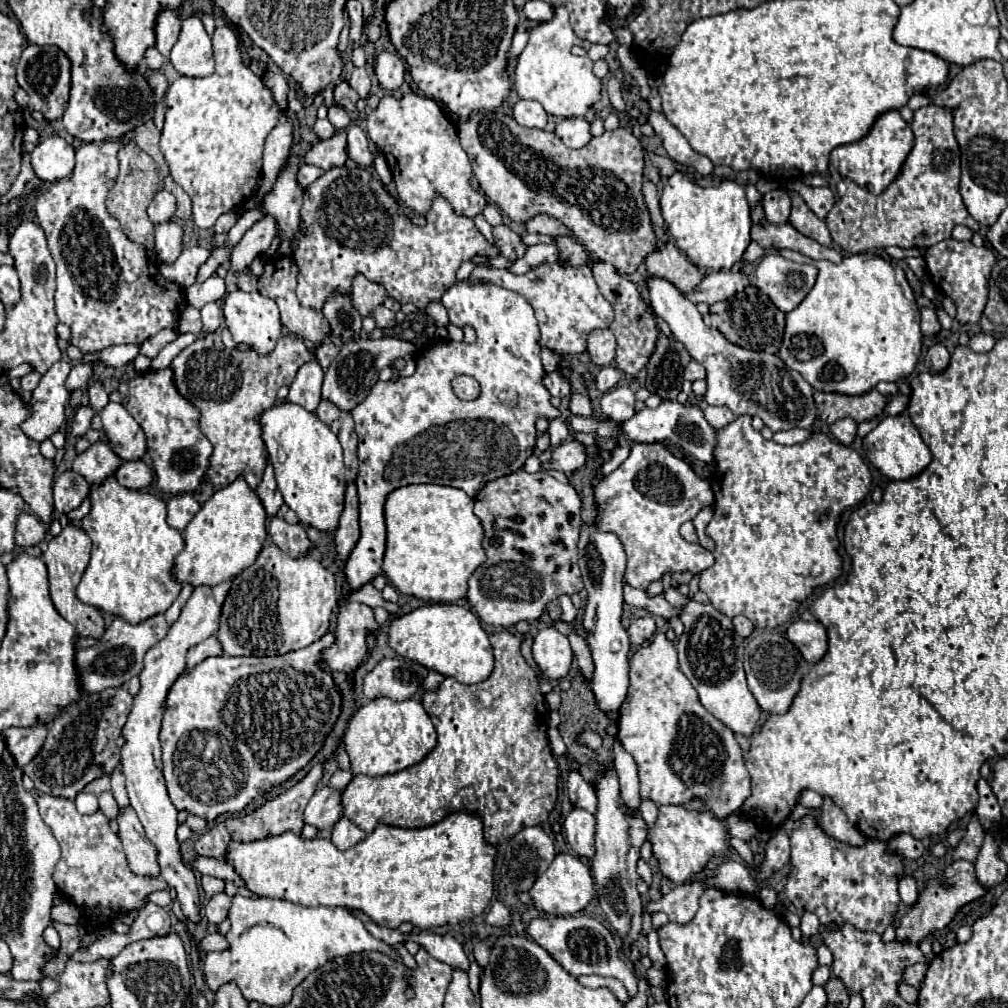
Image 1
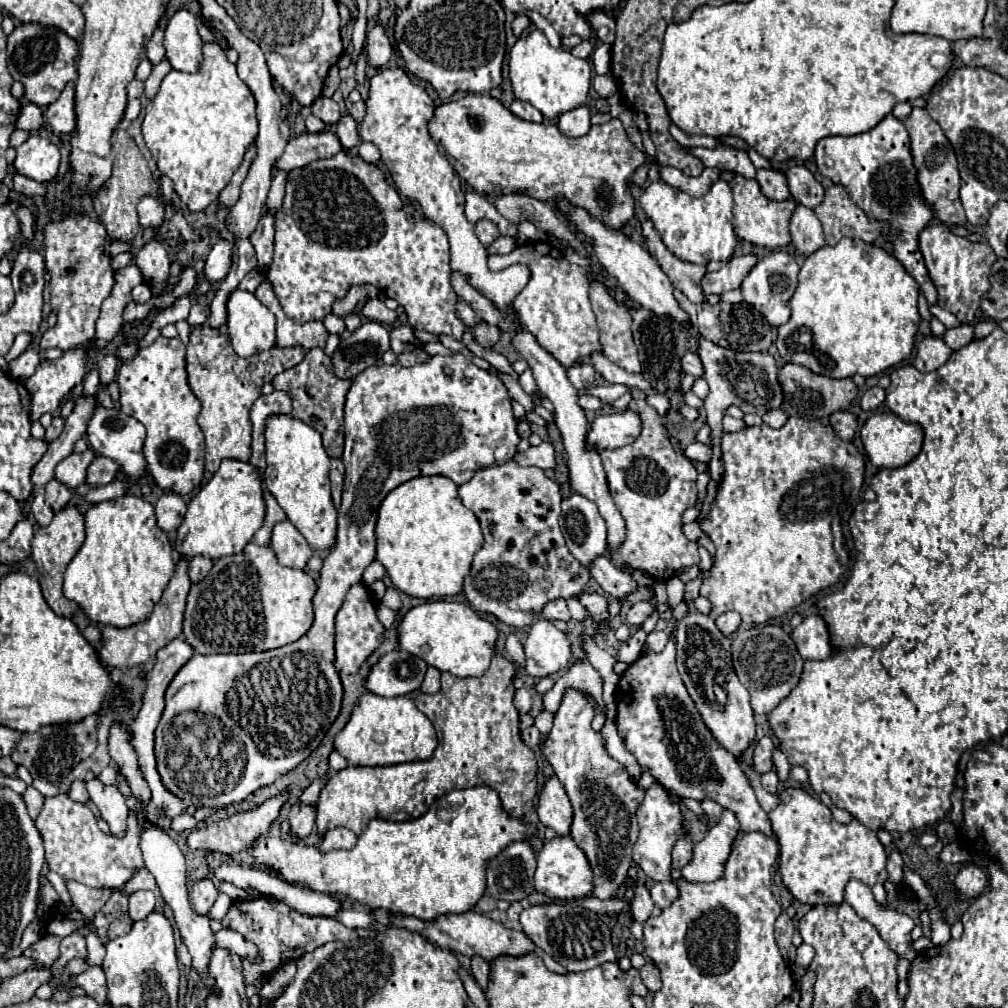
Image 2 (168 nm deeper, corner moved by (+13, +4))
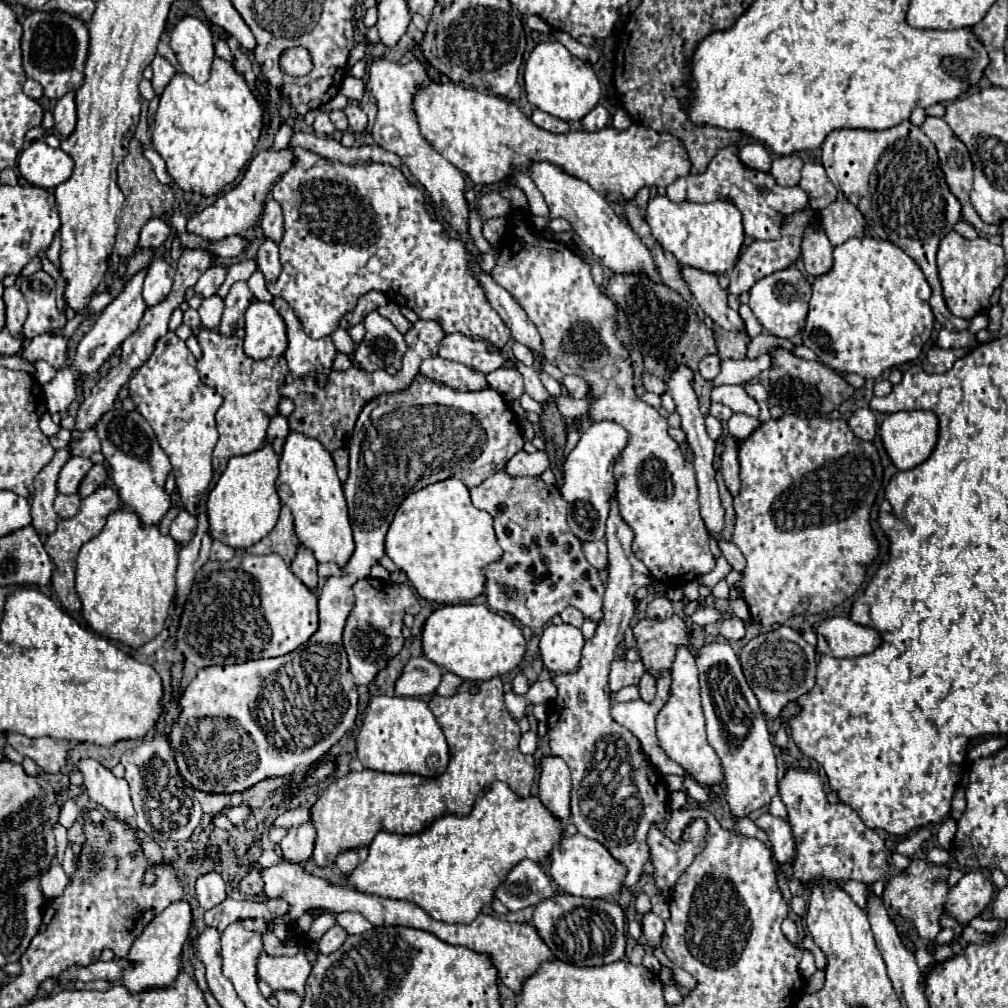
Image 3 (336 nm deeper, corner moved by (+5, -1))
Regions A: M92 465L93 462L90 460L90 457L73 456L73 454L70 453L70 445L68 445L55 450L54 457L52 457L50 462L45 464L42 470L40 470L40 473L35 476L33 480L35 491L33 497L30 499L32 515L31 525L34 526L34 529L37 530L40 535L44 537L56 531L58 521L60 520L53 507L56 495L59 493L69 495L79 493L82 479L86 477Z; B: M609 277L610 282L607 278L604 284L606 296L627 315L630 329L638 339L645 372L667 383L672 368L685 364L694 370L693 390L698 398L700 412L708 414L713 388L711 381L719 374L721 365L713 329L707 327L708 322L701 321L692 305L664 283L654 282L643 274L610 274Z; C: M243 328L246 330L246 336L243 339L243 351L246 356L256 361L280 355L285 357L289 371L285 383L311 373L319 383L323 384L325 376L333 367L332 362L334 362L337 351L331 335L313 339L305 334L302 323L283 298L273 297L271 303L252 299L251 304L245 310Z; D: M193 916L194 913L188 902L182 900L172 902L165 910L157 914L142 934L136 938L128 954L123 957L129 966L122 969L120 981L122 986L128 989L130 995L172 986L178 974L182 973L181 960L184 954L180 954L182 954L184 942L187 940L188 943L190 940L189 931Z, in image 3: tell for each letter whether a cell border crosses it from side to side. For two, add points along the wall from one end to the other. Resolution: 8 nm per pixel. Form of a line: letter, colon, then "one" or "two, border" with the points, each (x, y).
A: two, border (72, 454), (59, 470), (56, 483), (58, 493)
B: two, border (716, 355), (706, 355), (696, 366), (697, 370), (710, 381)
C: two, border (271, 303), (285, 326), (287, 346), (283, 354)
D: one

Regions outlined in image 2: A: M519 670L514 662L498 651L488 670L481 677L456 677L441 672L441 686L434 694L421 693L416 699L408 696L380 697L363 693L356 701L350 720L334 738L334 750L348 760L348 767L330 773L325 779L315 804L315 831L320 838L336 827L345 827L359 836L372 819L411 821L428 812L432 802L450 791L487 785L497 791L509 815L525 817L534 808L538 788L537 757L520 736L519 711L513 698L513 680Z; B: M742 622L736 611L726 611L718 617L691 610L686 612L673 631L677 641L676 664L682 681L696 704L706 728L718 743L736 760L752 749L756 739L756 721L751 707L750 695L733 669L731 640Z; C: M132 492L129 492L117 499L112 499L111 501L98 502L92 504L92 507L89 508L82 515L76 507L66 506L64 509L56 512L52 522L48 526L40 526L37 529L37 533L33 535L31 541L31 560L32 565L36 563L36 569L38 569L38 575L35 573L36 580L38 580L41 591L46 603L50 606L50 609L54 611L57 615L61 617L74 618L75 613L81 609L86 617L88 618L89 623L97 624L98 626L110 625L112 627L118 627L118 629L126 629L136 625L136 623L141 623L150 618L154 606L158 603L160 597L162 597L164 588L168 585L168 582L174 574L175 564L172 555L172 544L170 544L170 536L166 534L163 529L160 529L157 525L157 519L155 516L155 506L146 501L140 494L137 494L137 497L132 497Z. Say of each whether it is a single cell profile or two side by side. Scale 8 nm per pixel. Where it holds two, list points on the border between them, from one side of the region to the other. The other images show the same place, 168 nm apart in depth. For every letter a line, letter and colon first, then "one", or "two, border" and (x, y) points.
A: two, border (413, 700), (436, 732), (437, 744), (432, 754), (424, 760), (389, 765), (349, 764)
B: two, border (715, 618), (715, 624), (726, 635), (731, 637)
C: two, border (84, 514), (84, 540), (67, 563), (62, 578), (63, 594), (73, 600), (80, 608)

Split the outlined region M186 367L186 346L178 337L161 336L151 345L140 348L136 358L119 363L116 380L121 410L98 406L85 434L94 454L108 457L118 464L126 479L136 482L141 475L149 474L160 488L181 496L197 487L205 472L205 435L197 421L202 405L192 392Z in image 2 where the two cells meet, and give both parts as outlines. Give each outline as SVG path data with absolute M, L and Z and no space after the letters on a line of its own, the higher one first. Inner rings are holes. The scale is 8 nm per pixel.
M161 336L151 345L140 348L133 360L119 363L116 375L122 413L140 421L147 432L143 443L143 453L148 463L147 474L160 488L181 496L187 495L197 487L203 480L205 472L205 435L197 421L202 405L192 392L186 367L184 343L178 337Z
M98 406L87 425L85 434L87 444L94 450L96 456L108 457L118 464L119 471L125 474L126 479L136 482L138 478L147 474L147 461L143 453L143 443L147 437L146 429L140 421L121 410Z

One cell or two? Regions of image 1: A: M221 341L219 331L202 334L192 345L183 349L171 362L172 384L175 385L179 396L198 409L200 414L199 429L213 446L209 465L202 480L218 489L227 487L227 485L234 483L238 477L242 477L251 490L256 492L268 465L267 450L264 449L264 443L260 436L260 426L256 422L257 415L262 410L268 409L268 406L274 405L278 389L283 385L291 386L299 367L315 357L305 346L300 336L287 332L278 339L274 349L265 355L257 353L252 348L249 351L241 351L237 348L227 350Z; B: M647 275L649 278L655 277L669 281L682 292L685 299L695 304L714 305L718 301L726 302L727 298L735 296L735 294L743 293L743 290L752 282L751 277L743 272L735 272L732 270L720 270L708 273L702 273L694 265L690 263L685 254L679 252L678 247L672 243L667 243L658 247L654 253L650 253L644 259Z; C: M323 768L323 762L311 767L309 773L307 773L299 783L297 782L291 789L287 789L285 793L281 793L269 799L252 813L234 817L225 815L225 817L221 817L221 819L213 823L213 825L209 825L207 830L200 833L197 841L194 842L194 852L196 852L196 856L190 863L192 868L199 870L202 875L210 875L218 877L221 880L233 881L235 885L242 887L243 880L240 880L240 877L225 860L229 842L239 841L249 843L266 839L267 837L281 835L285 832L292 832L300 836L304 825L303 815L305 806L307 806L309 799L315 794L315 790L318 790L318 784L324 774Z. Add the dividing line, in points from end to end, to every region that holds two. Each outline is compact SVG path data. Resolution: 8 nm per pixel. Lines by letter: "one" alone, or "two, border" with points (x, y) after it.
A: one
B: two, border (704, 273), (693, 289), (682, 293)
C: two, border (196, 856), (212, 856), (224, 859)

